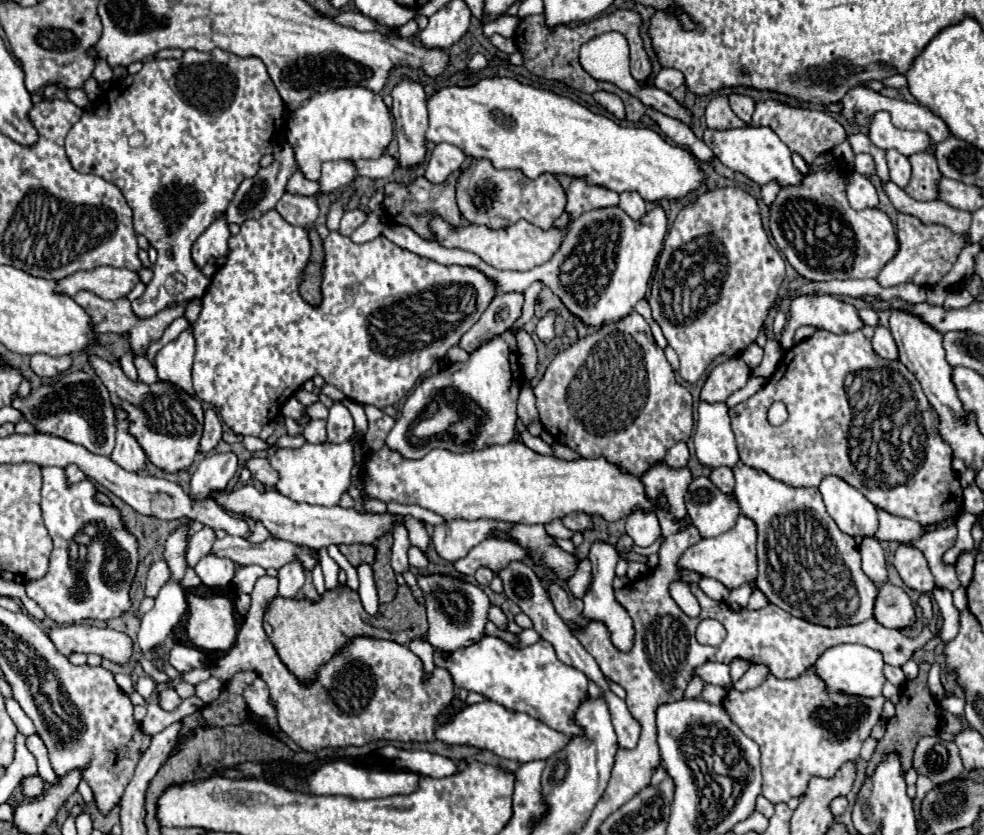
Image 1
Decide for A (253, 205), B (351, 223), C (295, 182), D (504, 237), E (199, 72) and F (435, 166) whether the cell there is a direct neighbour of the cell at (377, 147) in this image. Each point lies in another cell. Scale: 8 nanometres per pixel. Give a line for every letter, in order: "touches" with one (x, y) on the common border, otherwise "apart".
A: touches (292, 154)
B: apart
C: touches (304, 177)
D: apart
E: touches (286, 127)
F: apart

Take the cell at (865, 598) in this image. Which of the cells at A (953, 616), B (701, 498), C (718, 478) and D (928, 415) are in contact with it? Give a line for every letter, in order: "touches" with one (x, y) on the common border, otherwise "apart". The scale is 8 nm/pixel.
A: apart
B: touches (737, 502)
C: touches (734, 478)
D: touches (774, 477)

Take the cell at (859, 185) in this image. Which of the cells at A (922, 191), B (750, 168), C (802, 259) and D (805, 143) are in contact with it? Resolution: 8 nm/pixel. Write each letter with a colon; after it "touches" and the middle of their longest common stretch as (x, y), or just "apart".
A: apart
B: apart
C: touches (848, 199)
D: apart

